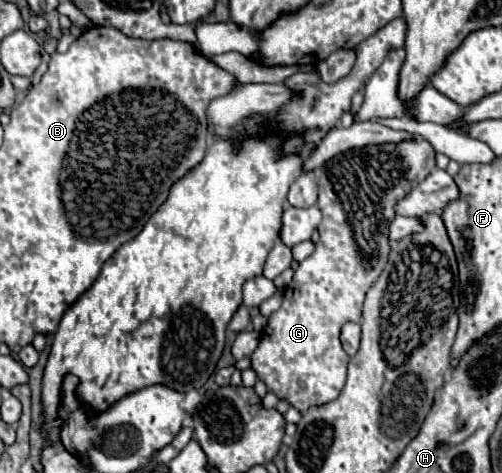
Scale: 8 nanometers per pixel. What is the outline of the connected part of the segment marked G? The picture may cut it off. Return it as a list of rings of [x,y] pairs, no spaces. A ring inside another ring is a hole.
[[[423,139],[401,141],[397,145],[389,143],[389,145],[351,149],[335,155],[321,167],[317,181],[317,185],[321,187],[317,207],[323,213],[323,221],[319,225],[321,239],[317,241],[313,255],[309,255],[299,263],[293,281],[283,289],[283,303],[275,313],[271,313],[269,323],[263,329],[261,343],[251,355],[253,369],[257,371],[257,377],[265,381],[267,389],[275,391],[279,399],[287,399],[301,413],[305,413],[313,405],[323,405],[333,401],[343,389],[349,355],[343,351],[339,341],[341,325],[347,321],[361,319],[365,293],[387,265],[387,257],[389,257],[387,219],[395,217],[393,211],[395,201],[405,197],[433,169],[435,169],[435,151]]]

